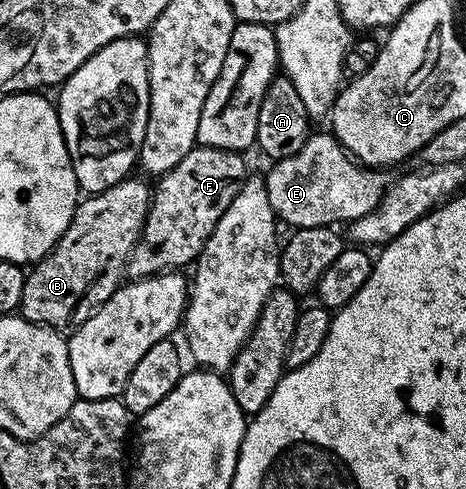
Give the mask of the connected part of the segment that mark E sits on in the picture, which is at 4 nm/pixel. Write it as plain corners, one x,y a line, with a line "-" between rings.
331,132
325,134
313,133
304,141
304,147
294,156
277,158
264,174
264,183
270,196
270,208
276,213
277,219
284,222
288,228
301,230
302,228
318,228
319,226
335,227
336,222
351,224
362,216
366,216
382,200
388,189
389,179
384,179
385,171
380,168
369,168
353,160
348,151
340,145
336,135

